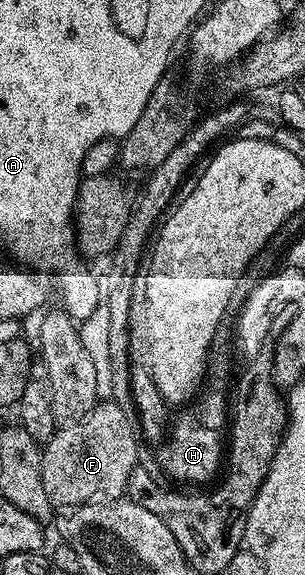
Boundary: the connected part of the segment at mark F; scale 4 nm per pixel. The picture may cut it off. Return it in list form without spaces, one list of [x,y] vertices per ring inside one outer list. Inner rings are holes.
[[[112,401],[98,402],[96,407],[91,409],[91,413],[87,413],[82,419],[77,419],[73,423],[67,423],[58,426],[54,431],[53,436],[49,438],[48,443],[44,444],[42,450],[42,479],[43,486],[47,491],[47,497],[50,501],[61,509],[72,509],[74,507],[82,507],[88,503],[111,503],[115,499],[120,499],[128,492],[129,478],[133,471],[138,470],[139,463],[137,463],[137,443],[139,444],[139,431],[135,426],[134,420],[127,413],[123,413],[123,409],[119,409],[119,405]]]

